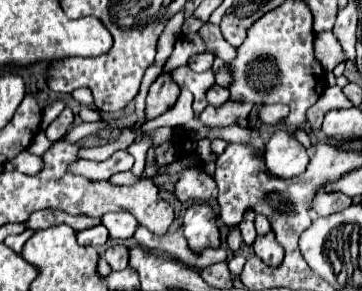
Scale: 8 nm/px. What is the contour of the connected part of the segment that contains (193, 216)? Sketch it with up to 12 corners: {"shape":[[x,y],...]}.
{"shape":[[188,207],[182,231],[192,251],[220,247],[218,215]]}

